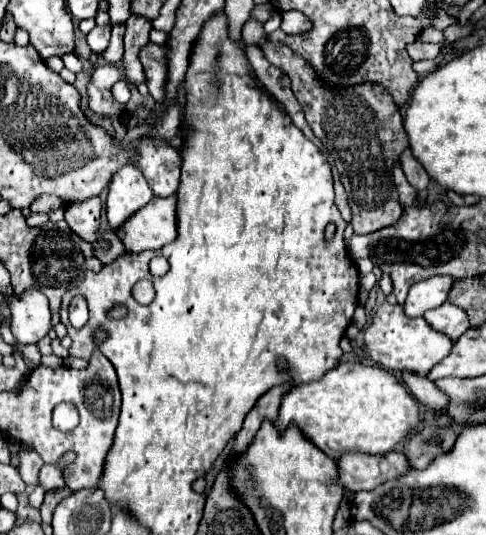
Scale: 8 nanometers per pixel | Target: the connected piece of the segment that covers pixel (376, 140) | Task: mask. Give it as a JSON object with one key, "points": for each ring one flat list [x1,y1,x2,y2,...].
{"points":[[265,40,265,44,261,44,261,50,273,66,279,66,287,72,287,76,291,78,291,90,303,106,307,124,335,158,335,166,339,170,353,212,351,226,355,234,363,236,395,224,401,218,403,208,397,200,391,168,399,154,409,146,409,140,403,130,401,112,393,104,389,94,375,84,361,84,343,90,323,88,315,78,311,66,303,58,293,54,287,46]]}

